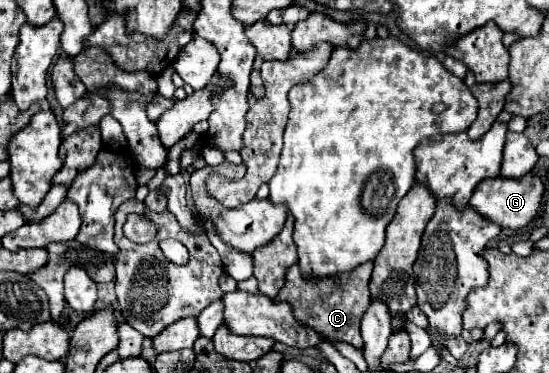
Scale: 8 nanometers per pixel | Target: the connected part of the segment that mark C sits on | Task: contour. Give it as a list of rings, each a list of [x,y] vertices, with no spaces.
[[[365,262],[363,266],[355,268],[349,274],[339,274],[333,278],[321,278],[317,282],[309,282],[307,278],[301,276],[299,266],[293,264],[287,270],[285,276],[285,286],[281,288],[281,292],[277,294],[277,302],[287,302],[293,308],[293,316],[313,328],[321,338],[325,340],[341,340],[347,342],[355,348],[363,346],[361,340],[361,318],[367,310],[367,306],[371,304],[371,296],[369,296],[369,278],[371,278],[371,270],[373,270],[373,262]]]

